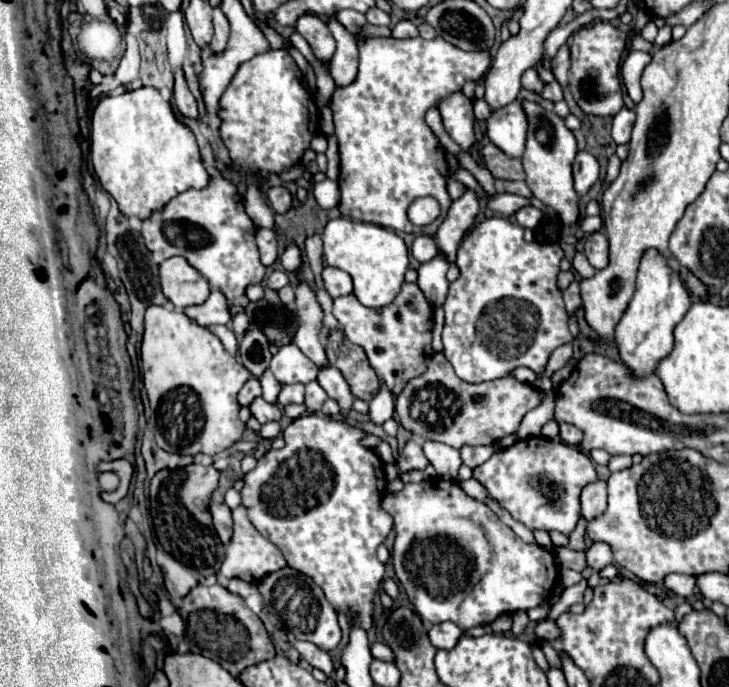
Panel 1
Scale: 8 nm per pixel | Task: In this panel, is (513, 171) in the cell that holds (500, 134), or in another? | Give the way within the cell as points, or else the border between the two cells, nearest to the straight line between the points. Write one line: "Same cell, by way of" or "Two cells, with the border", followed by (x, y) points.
Two cells, with the border (487, 141), (493, 142), (495, 146), (498, 146), (501, 150), (503, 150), (503, 152), (505, 152), (505, 154), (511, 156), (511, 158), (521, 157)

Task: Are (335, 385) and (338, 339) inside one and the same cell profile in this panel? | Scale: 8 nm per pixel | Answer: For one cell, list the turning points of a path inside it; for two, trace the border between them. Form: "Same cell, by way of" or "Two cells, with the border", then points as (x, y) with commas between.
Two cells, with the border (329, 365), (341, 372), (342, 377), (345, 378), (351, 392), (356, 397)

